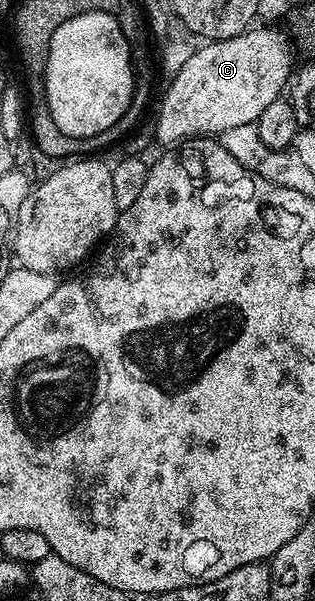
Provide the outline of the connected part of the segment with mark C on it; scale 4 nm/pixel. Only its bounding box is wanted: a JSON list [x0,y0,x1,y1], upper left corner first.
[155,27,293,147]

